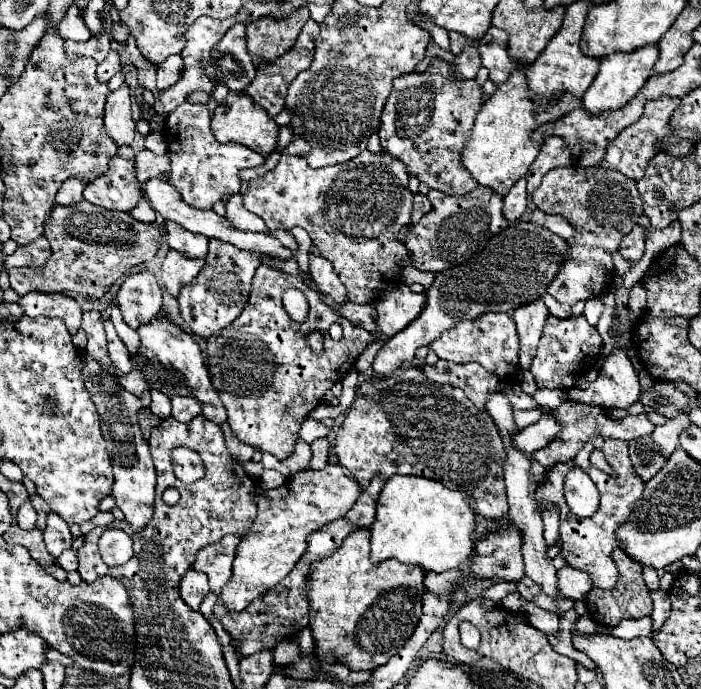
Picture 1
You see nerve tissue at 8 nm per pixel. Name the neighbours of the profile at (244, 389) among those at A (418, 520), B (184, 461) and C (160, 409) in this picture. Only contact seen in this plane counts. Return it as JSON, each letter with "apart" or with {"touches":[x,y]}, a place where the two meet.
{"A":"apart","B":"apart","C":"apart"}

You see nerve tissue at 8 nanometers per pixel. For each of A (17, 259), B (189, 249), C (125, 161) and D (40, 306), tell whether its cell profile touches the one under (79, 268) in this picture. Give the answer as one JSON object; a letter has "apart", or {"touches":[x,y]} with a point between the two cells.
{"A":{"touches":[39,266]},"B":{"touches":[163,232]},"C":{"touches":[104,207]},"D":{"touches":[47,293]}}

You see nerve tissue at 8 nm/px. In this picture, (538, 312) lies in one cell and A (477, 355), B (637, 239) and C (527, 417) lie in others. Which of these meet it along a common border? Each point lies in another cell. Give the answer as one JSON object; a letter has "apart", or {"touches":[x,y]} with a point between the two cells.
{"A":{"touches":[519,340]},"B":"apart","C":"apart"}

